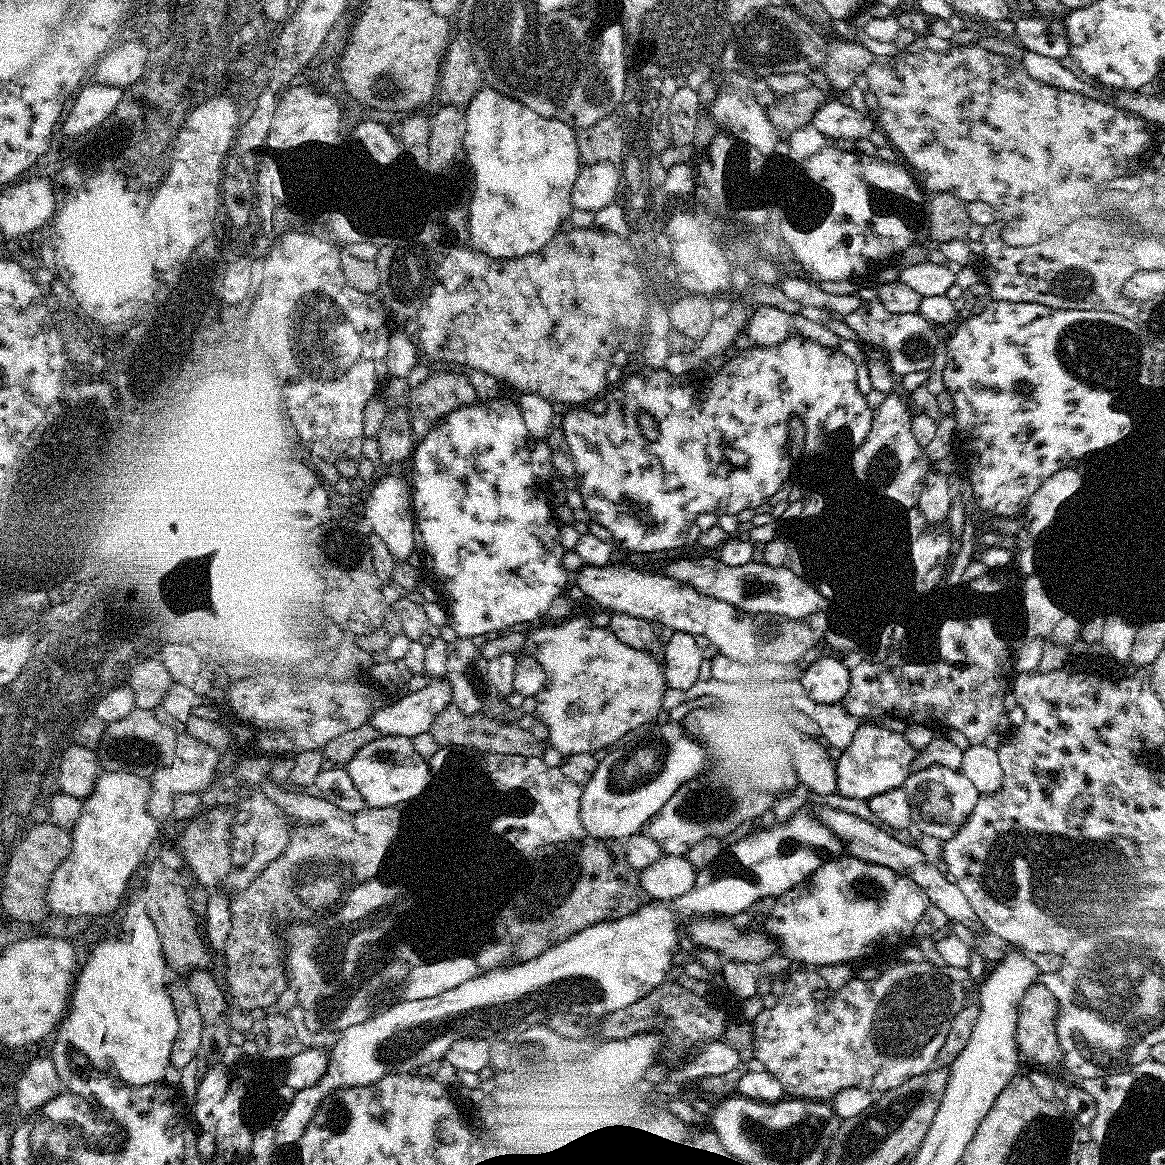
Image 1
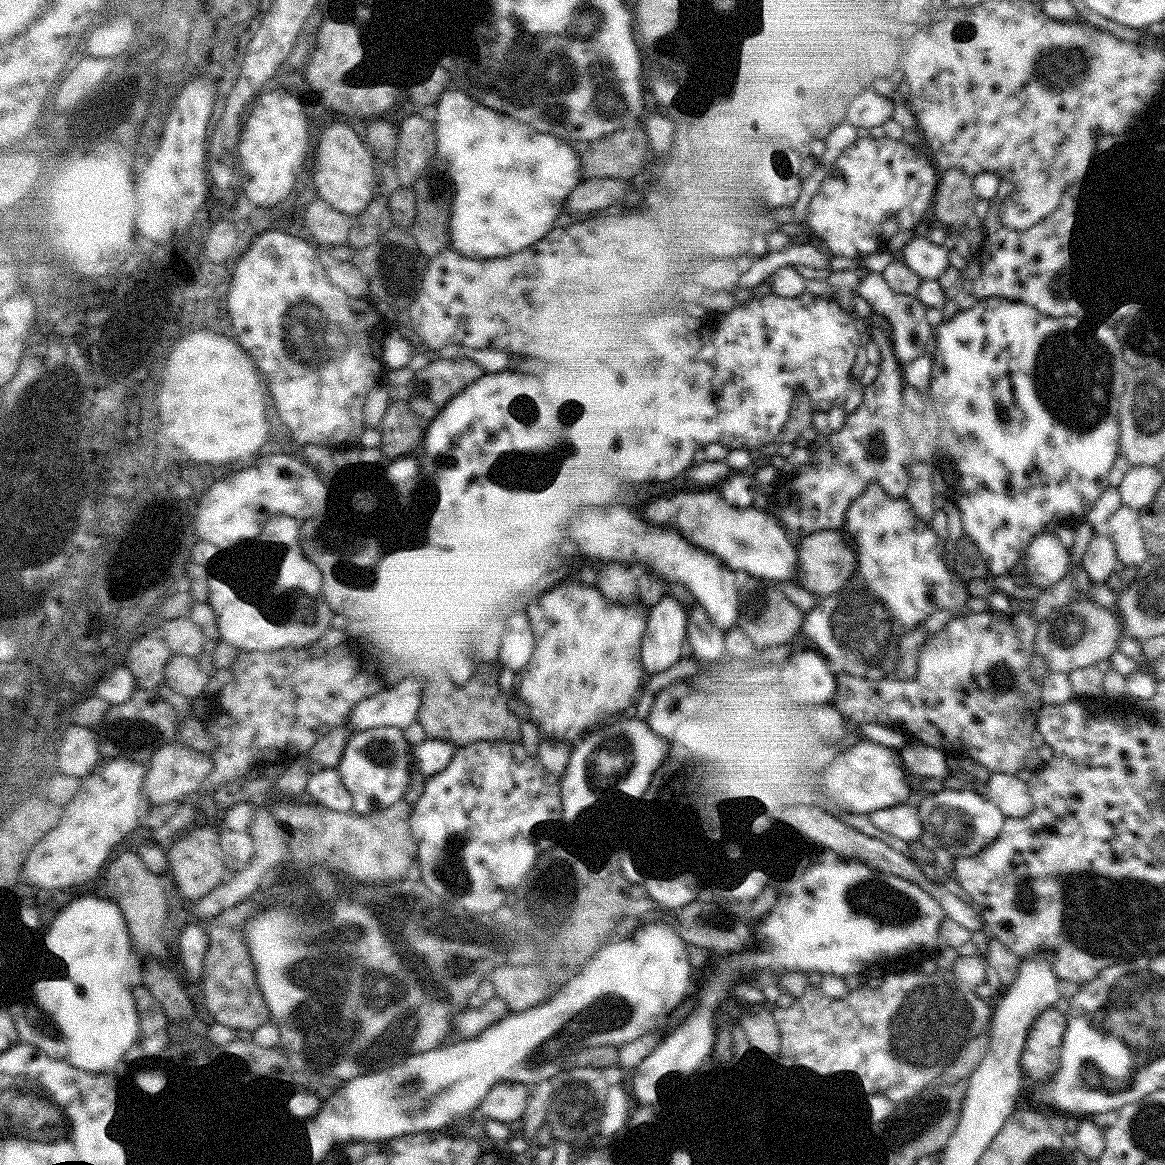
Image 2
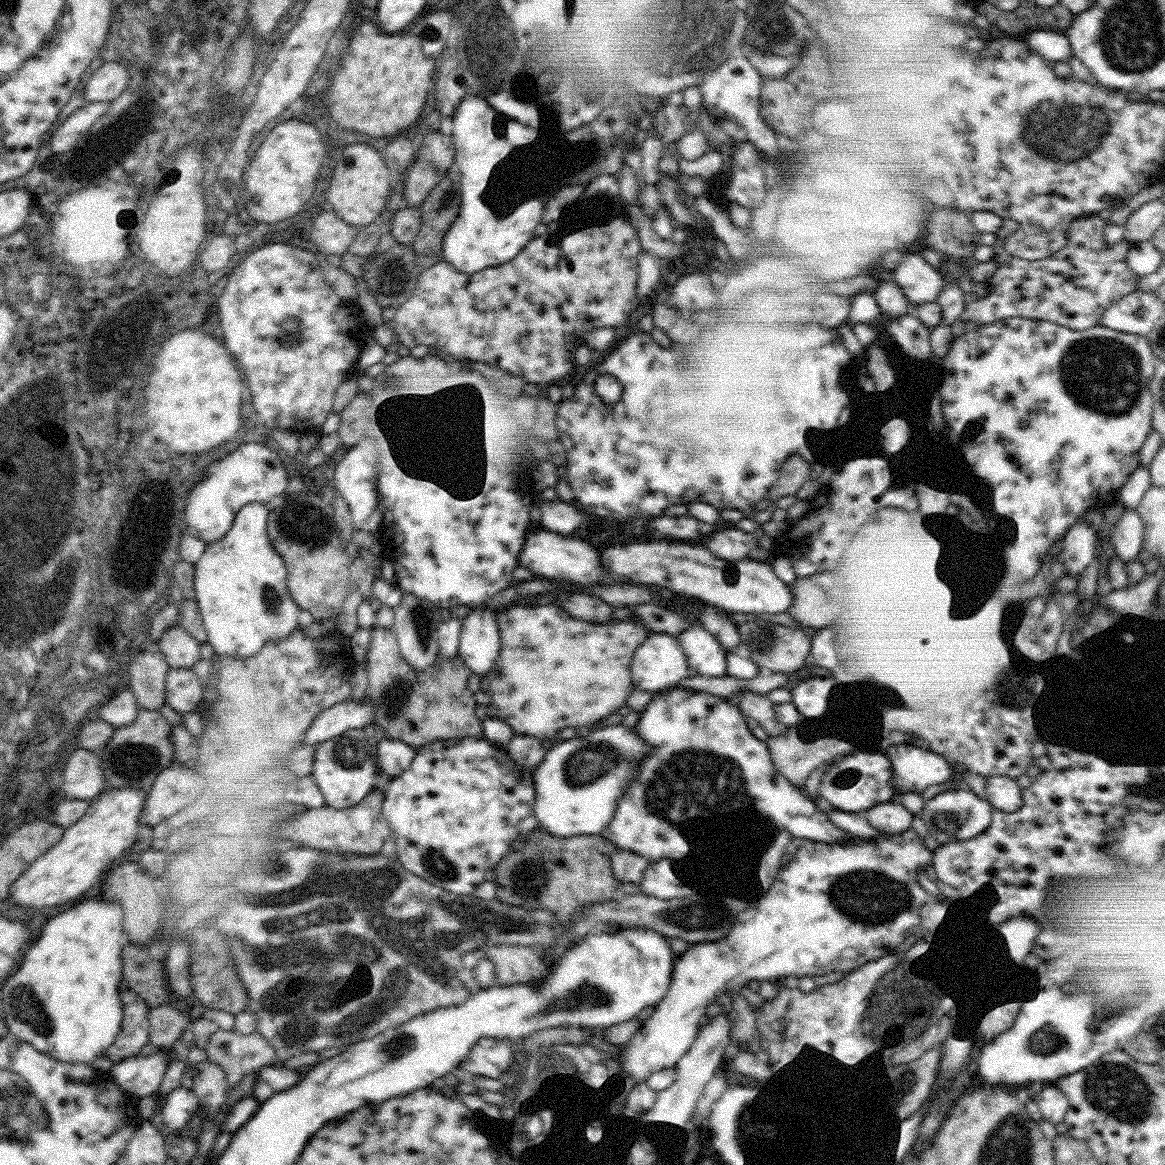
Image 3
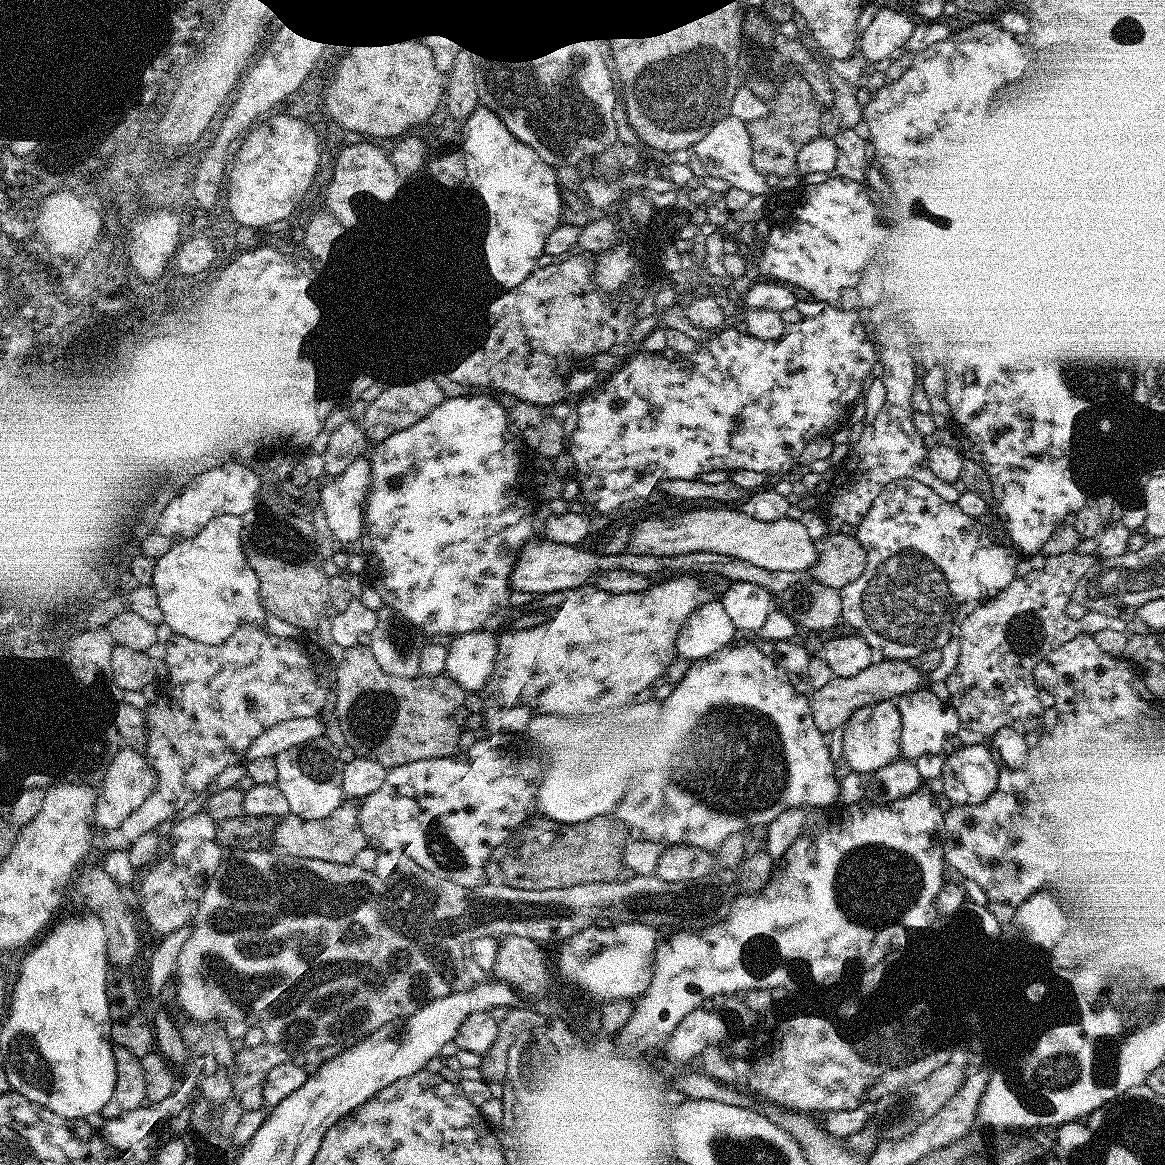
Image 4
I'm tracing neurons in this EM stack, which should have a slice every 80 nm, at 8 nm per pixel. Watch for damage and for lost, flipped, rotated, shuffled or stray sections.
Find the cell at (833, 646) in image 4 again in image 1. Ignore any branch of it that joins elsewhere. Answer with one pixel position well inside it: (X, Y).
(827, 680)

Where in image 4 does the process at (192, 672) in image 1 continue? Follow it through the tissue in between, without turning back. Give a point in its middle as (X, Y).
(130, 630)

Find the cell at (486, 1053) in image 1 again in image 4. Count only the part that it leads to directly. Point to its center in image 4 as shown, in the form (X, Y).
(479, 1034)

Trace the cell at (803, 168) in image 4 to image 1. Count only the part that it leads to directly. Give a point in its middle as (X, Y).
(838, 121)

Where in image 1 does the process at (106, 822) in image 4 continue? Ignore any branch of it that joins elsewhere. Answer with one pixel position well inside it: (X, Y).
(187, 764)

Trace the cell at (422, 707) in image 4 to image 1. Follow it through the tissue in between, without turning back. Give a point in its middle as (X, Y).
(480, 733)

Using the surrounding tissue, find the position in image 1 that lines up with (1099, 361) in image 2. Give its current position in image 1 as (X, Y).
(1121, 338)

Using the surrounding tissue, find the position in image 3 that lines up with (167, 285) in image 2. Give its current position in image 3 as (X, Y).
(163, 294)

